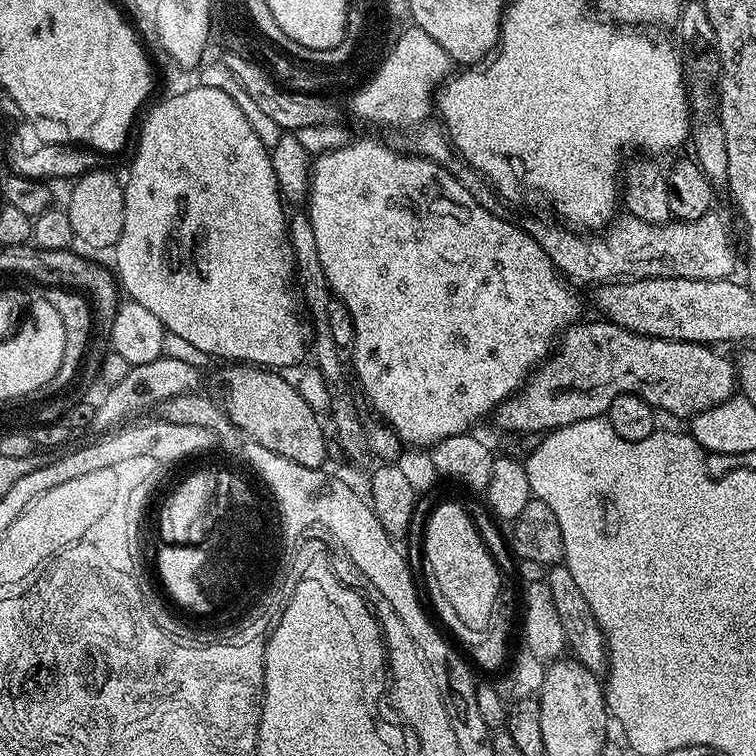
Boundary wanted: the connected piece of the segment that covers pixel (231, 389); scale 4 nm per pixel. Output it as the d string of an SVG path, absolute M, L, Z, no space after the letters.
M233 363L220 376L219 403L233 429L241 428L249 441L298 462L298 466L324 468L328 460L328 440L324 437L321 417L307 404L298 390L281 373L250 364Z

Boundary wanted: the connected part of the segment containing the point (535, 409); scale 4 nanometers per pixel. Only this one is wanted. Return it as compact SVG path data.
M595 318L589 324L585 322L577 322L564 333L559 341L558 347L553 351L552 355L533 371L528 377L523 388L512 397L511 400L505 400L494 413L494 421L500 428L505 428L508 432L540 432L539 434L547 434L553 428L561 428L562 426L570 426L574 422L582 422L583 420L595 420L603 417L608 411L610 402L614 402L614 398L618 394L634 394L638 398L642 398L653 408L662 411L669 411L670 414L678 415L683 418L693 418L702 411L708 411L712 407L718 406L720 403L726 402L732 398L738 388L738 377L736 374L736 365L731 359L727 360L723 356L723 351L717 350L715 347L707 344L691 344L690 342L682 342L681 340L663 340L662 338L654 338L653 336L639 336L630 330L626 330L622 326L613 324L604 318Z

